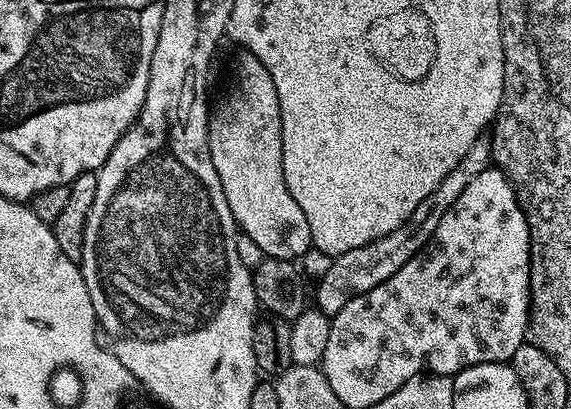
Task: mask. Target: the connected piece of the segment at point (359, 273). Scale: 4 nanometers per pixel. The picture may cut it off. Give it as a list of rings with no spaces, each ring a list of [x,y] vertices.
[[[485,137],[478,138],[476,144],[468,148],[464,160],[460,160],[460,164],[456,164],[456,168],[452,168],[452,172],[448,172],[444,180],[440,180],[432,196],[420,200],[416,212],[412,212],[412,216],[408,216],[408,220],[404,220],[404,224],[400,224],[396,232],[388,232],[388,236],[380,236],[368,244],[360,244],[360,248],[352,248],[352,252],[337,255],[331,261],[334,263],[323,272],[322,279],[318,282],[318,291],[315,294],[313,291],[313,301],[314,298],[318,301],[319,308],[326,316],[333,316],[340,312],[340,308],[344,308],[344,304],[348,304],[348,300],[364,292],[372,292],[376,284],[384,284],[388,276],[400,272],[400,268],[404,268],[404,264],[408,264],[408,260],[412,260],[412,256],[416,256],[416,252],[420,252],[424,244],[428,244],[428,240],[440,225],[444,212],[448,212],[448,208],[452,208],[452,204],[460,200],[460,192],[464,192],[464,188],[468,188],[468,184],[472,184],[472,180],[476,180],[480,172],[491,169],[491,166],[491,143]]]

